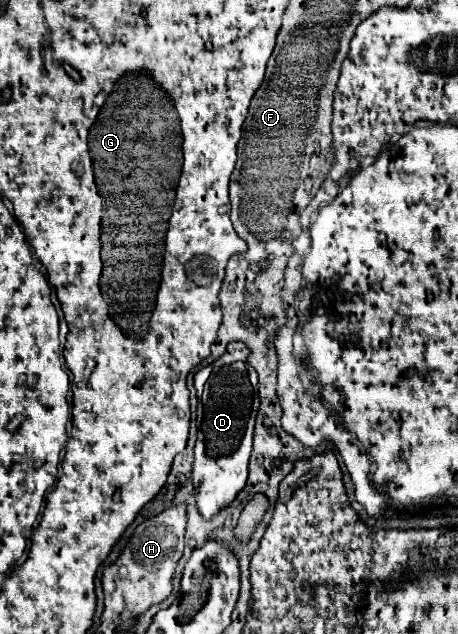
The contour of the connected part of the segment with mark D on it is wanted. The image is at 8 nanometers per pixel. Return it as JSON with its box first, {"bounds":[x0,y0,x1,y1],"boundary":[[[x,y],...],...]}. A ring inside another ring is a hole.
{"bounds":[192,342,260,520],"boundary":[[[230,342],[218,360],[194,374],[194,386],[198,390],[198,440],[194,446],[192,482],[198,490],[196,506],[204,520],[212,520],[222,508],[230,506],[246,486],[252,432],[260,404],[258,376],[246,362],[248,352],[242,342]]]}

